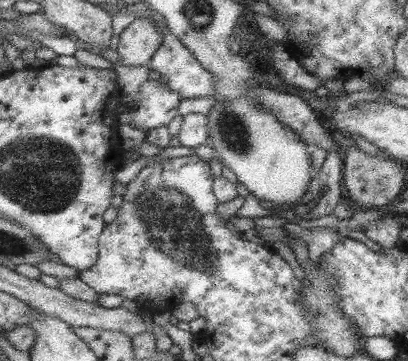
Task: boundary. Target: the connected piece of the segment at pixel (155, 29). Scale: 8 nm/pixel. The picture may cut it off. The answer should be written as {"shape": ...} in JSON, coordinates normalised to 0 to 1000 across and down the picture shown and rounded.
{"shape":[[[333,50],[297,94],[287,144],[309,183],[363,183],[402,127],[400,83],[380,50]]]}

